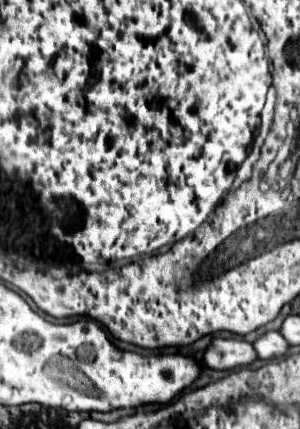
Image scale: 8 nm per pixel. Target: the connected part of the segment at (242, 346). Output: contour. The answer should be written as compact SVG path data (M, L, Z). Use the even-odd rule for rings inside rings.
M217 338L207 348L203 362L213 370L233 370L241 366L249 366L257 360L257 352L253 344L245 340L223 340Z

